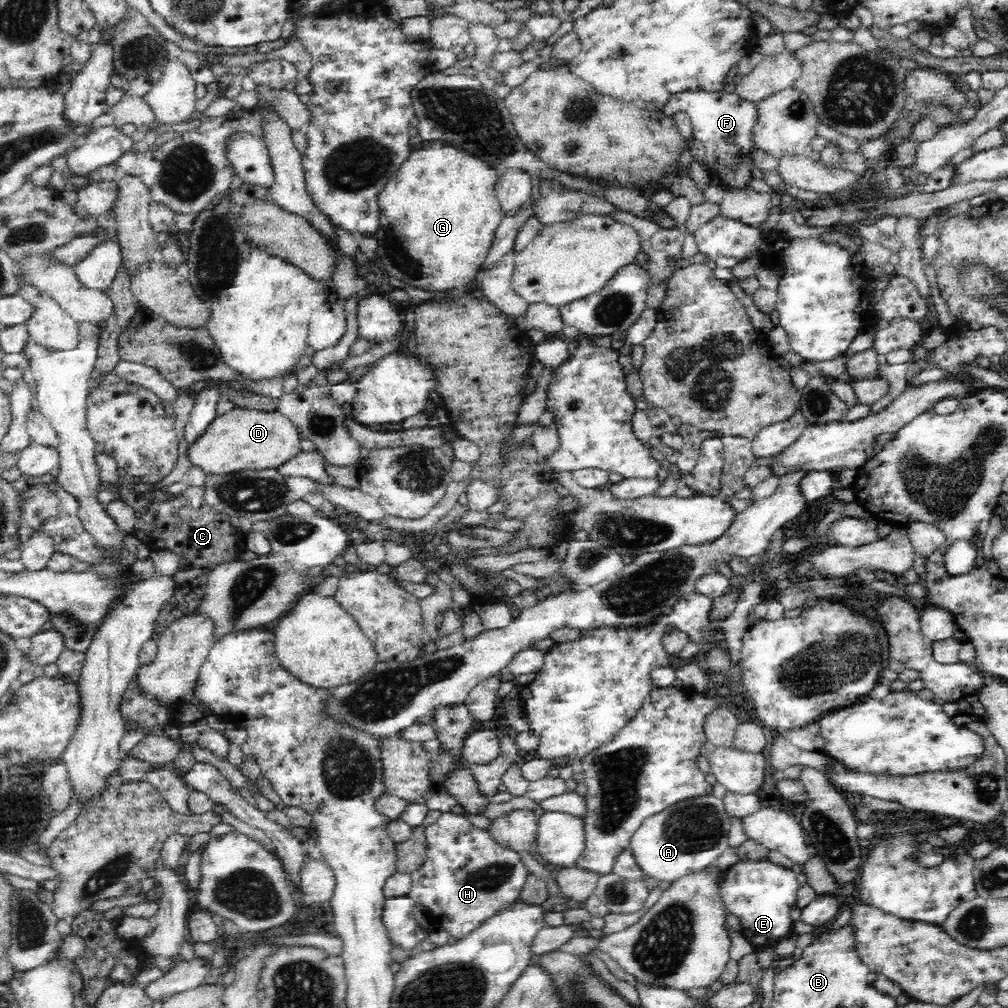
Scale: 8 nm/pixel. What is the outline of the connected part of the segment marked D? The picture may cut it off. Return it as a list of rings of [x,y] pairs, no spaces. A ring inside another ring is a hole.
[[[235,406],[230,412],[217,416],[207,432],[188,448],[186,457],[205,474],[226,474],[240,470],[277,470],[307,448],[299,429],[282,414]]]

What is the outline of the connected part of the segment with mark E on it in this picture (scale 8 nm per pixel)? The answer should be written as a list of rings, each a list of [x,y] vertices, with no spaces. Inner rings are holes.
[[[769,859],[762,860],[739,860],[723,874],[720,884],[720,895],[728,911],[740,920],[742,935],[756,946],[775,946],[793,932],[794,920],[791,919],[791,912],[796,908],[797,893],[800,889],[800,882],[796,879],[796,872],[784,866],[778,866]]]

